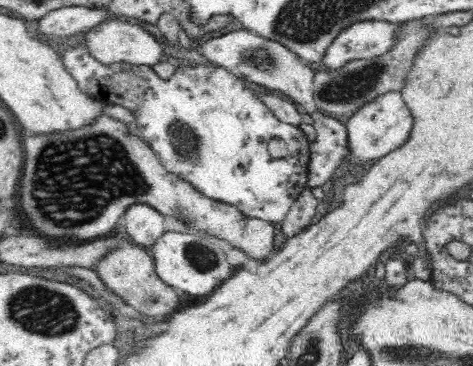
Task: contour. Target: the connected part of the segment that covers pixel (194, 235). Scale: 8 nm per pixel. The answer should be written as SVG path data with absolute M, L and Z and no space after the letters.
M165 232L151 246L155 272L163 282L185 294L211 294L231 276L233 266L227 262L221 240L197 232Z

